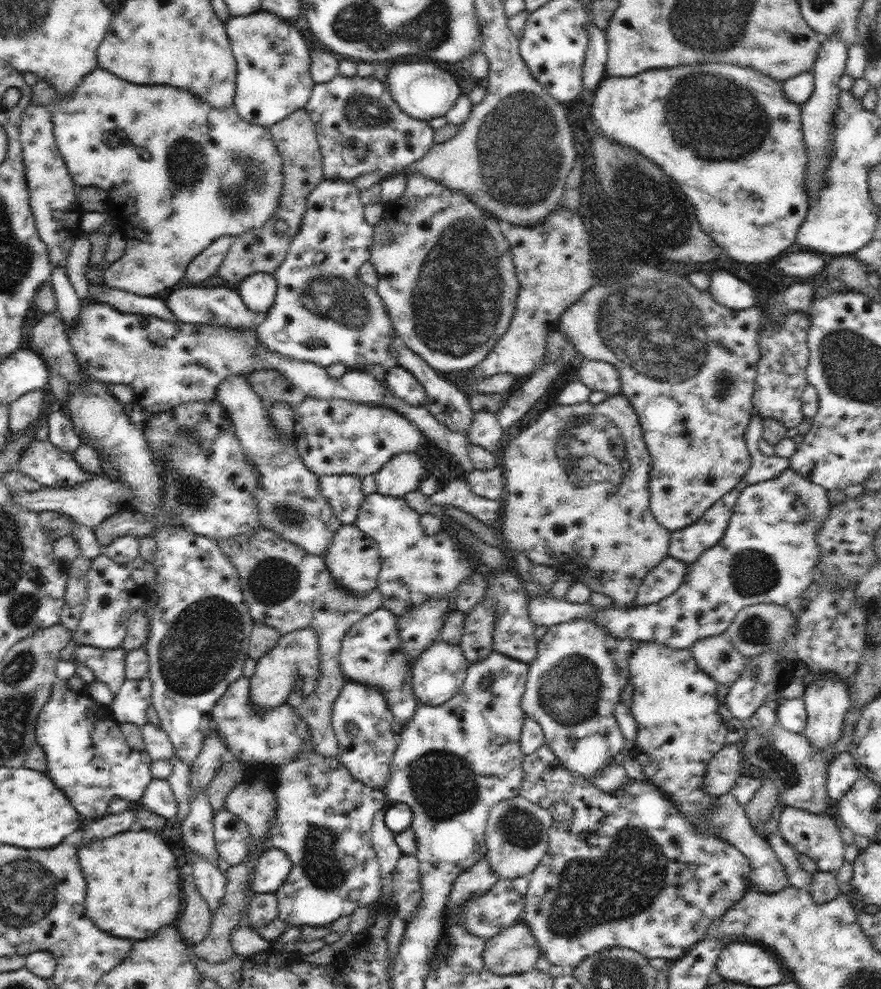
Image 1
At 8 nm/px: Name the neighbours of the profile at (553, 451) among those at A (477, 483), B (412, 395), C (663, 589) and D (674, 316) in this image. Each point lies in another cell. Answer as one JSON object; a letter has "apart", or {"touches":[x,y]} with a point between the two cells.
{"A":{"touches":[503,477]},"B":"apart","C":{"touches":[644,577]},"D":{"touches":[650,461]}}

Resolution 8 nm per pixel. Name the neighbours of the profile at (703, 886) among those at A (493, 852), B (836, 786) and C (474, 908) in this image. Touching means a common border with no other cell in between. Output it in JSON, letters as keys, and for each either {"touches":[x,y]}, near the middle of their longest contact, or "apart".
{"A":{"touches":[548,830]},"B":"apart","C":{"touches":[523,906]}}

